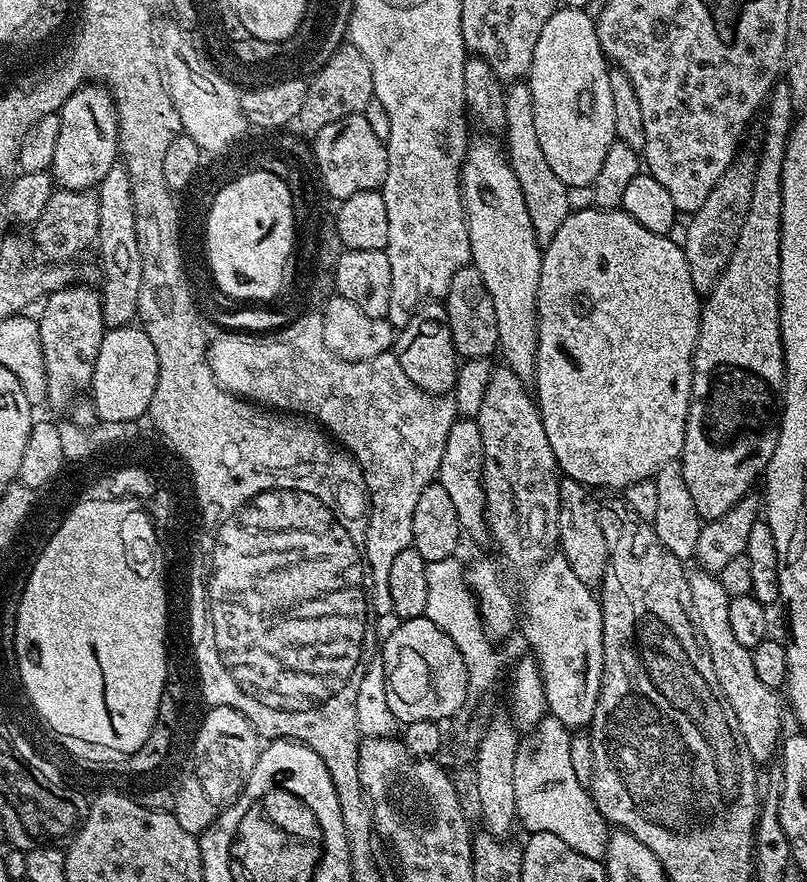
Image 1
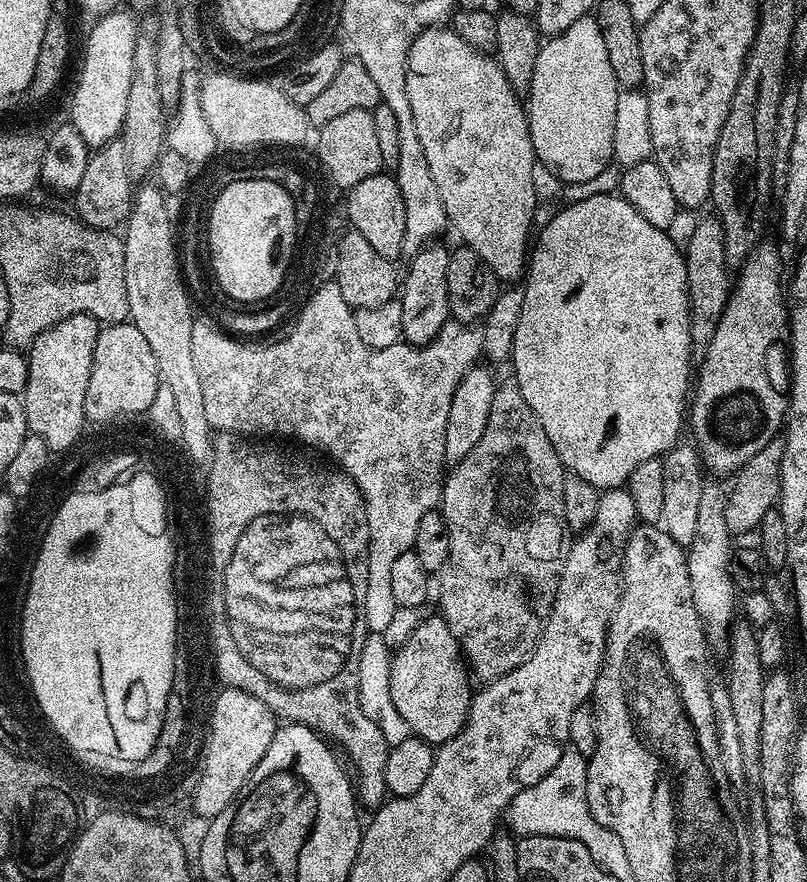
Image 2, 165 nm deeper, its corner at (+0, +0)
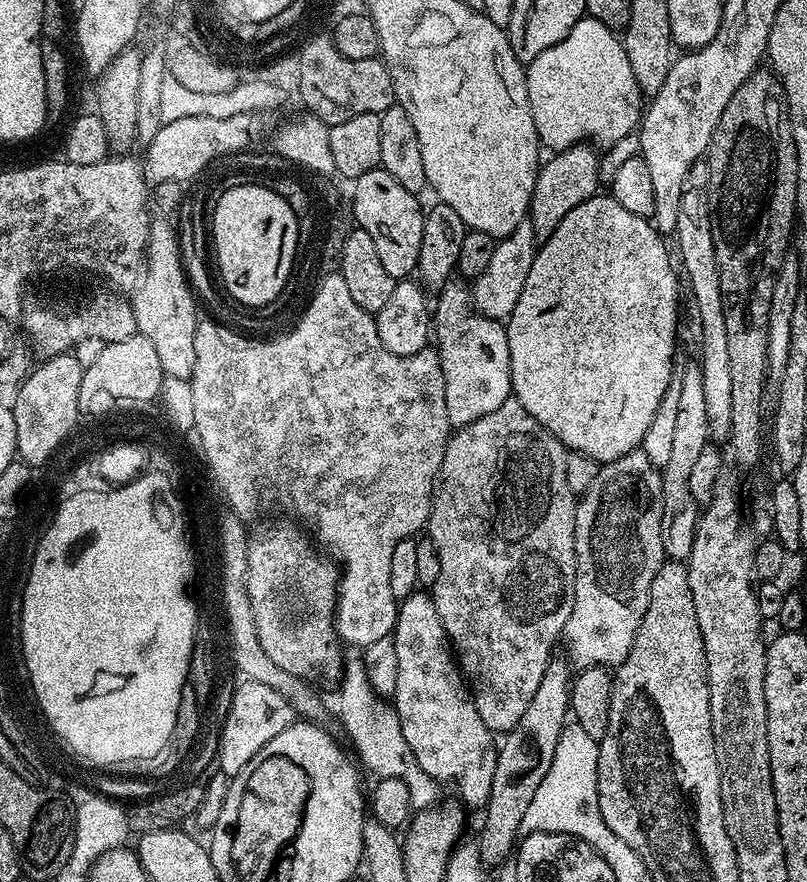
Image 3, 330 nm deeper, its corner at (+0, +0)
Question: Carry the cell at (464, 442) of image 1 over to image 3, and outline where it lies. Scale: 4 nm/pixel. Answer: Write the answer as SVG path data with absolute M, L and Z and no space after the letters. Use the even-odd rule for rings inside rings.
M455 282L445 284L434 300L434 347L440 356L440 365L446 386L446 414L453 429L464 428L470 422L478 422L485 414L498 410L502 402L512 396L512 375L510 374L510 346L508 329L501 321L486 318L476 311L472 304L472 293Z

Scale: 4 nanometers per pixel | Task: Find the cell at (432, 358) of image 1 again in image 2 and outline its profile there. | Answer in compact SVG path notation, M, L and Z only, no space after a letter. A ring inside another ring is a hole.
M432 242L417 251L409 260L410 266L406 280L400 288L402 306L402 337L414 345L428 344L442 330L442 326L451 317L447 290L447 272L449 249Z

